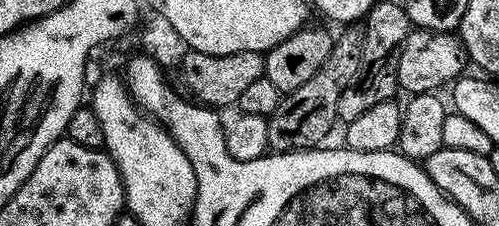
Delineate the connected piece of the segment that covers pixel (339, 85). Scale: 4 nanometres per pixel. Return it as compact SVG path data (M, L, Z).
M361 19L346 24L342 28L344 30L334 36L333 49L321 63L320 70L308 82L297 87L296 91L286 93L280 98L278 106L267 120L267 146L272 152L312 149L324 142L322 140L337 123L337 102L341 99L342 92L357 77L365 43L365 25L366 22Z

